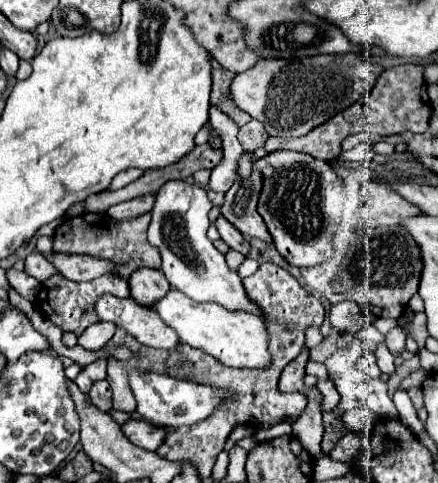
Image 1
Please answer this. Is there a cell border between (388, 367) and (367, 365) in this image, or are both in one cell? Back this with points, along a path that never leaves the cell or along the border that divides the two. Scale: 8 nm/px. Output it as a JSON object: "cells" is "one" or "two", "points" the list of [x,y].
{"cells":"two","points":[[373,350],[375,352],[378,367],[382,370],[383,373]]}

